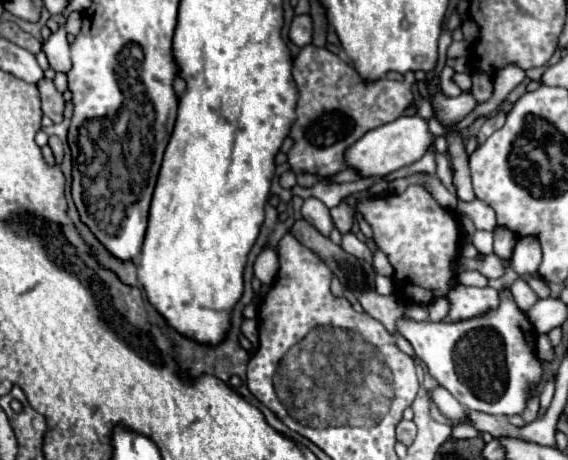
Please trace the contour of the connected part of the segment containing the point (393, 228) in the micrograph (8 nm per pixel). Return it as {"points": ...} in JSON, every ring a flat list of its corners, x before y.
{"points":[[412,184,398,196,390,194,386,198,362,200,358,208,372,226,376,246,386,254,394,268,394,290,404,302,428,306,438,298,446,298,450,310,442,322,470,320,498,308,500,296,498,292,492,292,492,288,472,288,458,282,452,264,458,260,460,252,460,222,452,210,434,200,428,188]]}

